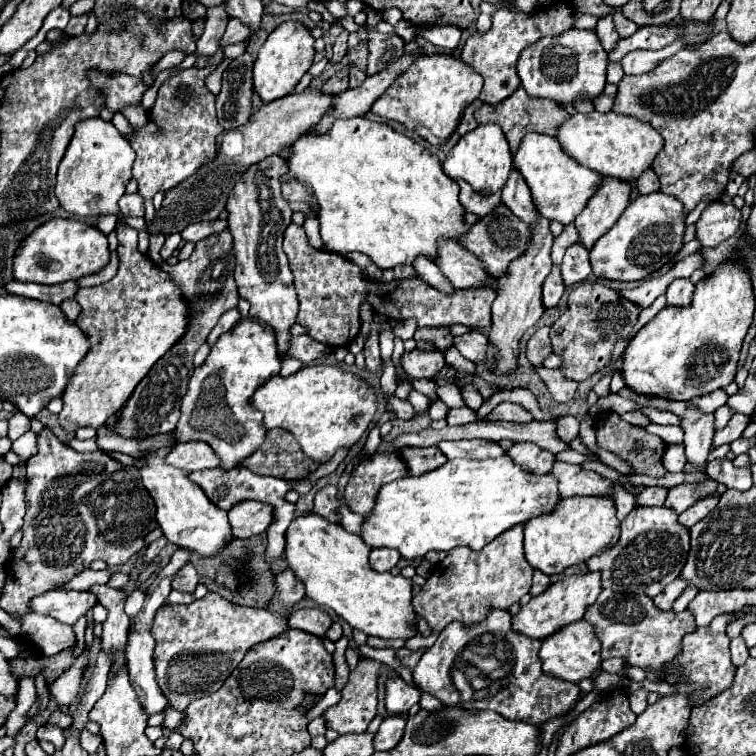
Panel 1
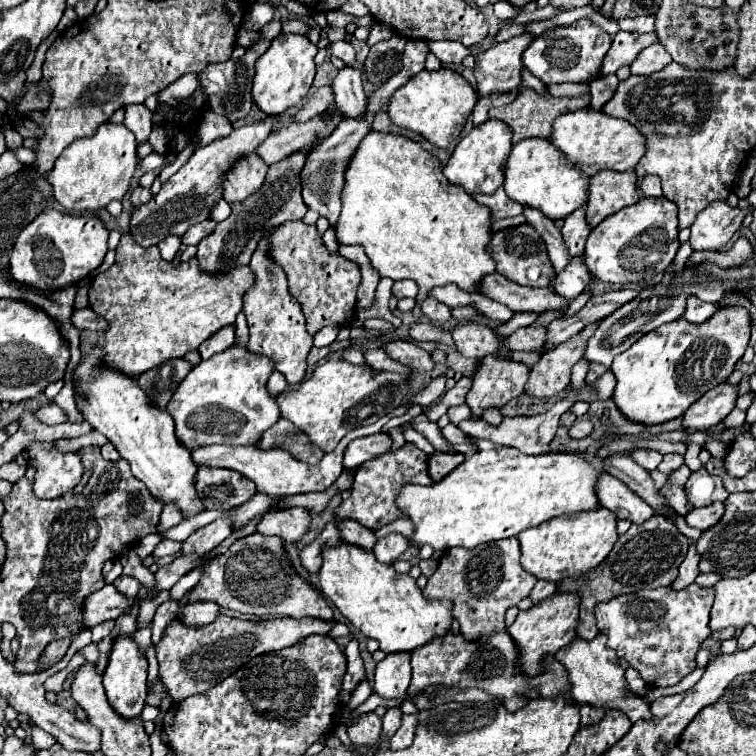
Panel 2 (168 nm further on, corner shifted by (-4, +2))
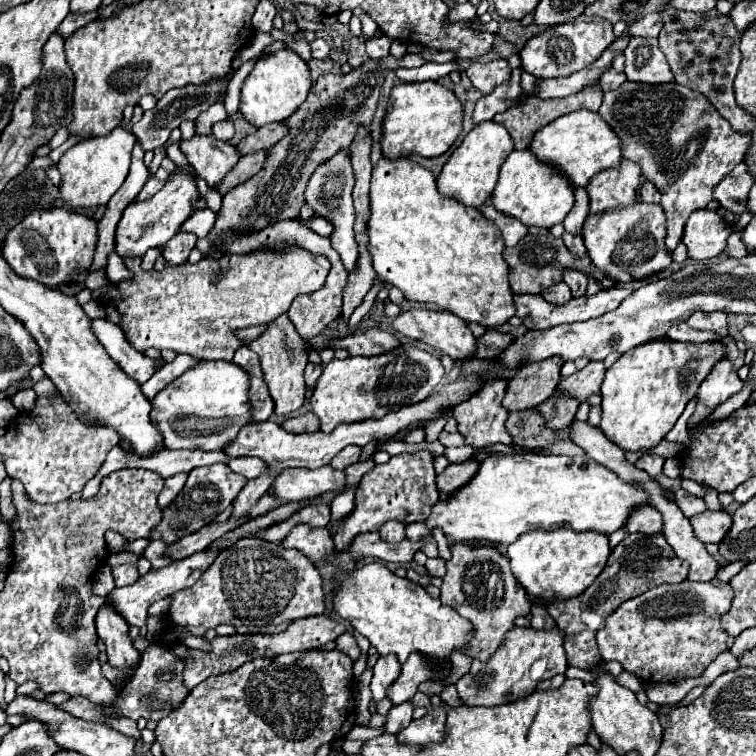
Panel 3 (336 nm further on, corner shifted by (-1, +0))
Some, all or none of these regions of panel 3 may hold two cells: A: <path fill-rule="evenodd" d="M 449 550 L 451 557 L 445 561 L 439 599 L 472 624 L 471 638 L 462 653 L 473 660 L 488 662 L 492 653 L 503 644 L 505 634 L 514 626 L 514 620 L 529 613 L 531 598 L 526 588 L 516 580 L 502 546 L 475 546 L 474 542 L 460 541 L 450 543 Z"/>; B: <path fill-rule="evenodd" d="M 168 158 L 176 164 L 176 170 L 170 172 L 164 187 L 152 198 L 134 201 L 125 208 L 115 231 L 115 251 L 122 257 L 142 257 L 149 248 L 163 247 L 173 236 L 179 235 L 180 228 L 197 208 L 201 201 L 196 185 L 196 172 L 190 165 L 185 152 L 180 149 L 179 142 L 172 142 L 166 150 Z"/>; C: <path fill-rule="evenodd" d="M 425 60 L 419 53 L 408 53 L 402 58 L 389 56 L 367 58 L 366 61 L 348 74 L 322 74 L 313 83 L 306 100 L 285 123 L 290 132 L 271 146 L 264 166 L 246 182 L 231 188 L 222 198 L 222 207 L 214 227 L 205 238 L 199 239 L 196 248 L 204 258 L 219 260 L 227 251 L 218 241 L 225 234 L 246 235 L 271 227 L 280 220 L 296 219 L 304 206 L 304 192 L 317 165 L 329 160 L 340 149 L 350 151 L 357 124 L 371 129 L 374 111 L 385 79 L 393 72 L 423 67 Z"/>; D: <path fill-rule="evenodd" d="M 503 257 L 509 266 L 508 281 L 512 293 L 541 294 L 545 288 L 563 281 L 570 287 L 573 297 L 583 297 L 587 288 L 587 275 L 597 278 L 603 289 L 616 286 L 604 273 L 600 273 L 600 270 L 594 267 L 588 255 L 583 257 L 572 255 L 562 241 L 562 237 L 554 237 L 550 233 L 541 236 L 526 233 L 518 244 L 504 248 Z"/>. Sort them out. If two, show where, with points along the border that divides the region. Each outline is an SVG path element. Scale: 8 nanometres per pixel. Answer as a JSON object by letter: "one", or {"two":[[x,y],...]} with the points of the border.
{"A":"one","B":"one","C":"one","D":{"two":[[586,275],[582,271],[566,267],[560,271],[562,280]]}}

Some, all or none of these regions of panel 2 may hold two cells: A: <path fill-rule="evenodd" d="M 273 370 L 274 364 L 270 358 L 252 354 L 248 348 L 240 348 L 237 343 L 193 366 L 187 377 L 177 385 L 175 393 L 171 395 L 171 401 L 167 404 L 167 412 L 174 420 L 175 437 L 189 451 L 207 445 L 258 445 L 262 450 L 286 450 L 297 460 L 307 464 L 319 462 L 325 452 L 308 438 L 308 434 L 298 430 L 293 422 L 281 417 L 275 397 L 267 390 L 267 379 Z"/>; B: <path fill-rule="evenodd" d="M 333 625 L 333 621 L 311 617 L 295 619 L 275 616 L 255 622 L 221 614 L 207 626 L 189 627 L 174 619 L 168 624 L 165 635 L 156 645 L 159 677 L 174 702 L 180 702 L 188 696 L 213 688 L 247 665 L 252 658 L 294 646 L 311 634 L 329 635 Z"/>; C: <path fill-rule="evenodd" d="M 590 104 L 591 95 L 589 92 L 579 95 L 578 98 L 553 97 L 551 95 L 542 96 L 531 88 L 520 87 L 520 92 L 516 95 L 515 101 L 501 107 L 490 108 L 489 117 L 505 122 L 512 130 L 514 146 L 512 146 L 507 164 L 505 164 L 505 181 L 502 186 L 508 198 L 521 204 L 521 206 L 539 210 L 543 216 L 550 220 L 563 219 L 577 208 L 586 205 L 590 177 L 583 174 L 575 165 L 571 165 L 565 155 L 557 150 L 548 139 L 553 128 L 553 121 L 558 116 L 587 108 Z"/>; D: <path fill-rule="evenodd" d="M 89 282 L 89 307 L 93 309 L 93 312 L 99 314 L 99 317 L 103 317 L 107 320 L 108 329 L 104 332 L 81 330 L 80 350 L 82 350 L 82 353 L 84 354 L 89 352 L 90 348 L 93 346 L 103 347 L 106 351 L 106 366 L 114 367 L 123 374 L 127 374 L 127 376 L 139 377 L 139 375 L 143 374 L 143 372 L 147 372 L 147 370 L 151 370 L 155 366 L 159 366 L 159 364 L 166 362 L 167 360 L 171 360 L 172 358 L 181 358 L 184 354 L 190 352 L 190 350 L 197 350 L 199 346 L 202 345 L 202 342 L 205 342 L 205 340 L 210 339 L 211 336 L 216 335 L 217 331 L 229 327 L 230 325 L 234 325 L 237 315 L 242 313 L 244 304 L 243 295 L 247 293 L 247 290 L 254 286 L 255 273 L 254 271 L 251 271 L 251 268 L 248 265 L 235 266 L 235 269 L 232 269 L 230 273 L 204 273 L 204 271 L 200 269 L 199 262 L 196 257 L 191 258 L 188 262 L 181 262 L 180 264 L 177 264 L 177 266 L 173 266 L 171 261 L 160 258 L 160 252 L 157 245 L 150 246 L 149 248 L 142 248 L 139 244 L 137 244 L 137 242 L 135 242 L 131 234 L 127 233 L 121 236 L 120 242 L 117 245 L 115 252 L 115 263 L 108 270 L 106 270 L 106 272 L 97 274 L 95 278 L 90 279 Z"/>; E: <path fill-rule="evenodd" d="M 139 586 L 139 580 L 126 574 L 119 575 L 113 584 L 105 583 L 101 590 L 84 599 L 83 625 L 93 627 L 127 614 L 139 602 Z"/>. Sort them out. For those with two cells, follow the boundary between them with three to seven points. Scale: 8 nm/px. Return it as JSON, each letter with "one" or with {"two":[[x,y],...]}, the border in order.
{"A":{"two":[[280,416],[259,438],[258,444]]},"B":"one","C":{"two":[[547,139],[531,136],[520,139],[514,144]]},"D":"one","E":{"two":[[113,584],[120,593],[136,597]]}}

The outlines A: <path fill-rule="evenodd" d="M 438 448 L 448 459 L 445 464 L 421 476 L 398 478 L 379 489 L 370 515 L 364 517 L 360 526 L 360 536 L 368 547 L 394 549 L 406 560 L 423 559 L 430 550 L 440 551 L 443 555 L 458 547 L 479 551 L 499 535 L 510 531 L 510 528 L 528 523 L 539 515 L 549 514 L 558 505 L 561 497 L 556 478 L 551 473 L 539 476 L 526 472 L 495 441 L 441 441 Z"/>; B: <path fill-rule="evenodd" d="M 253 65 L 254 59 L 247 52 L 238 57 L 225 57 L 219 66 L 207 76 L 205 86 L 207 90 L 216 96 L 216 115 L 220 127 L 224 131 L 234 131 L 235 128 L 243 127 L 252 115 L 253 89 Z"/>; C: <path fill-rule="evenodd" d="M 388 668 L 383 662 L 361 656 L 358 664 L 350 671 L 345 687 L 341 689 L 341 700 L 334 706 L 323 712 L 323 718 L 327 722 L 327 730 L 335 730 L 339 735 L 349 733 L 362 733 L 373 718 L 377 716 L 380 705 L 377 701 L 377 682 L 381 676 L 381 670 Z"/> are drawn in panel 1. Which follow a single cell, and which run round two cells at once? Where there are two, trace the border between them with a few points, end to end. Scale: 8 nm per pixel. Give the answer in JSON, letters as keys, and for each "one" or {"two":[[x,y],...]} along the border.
{"A":{"two":[[505,453],[500,456],[486,458],[448,459]]},"B":{"two":[[233,58],[221,74],[221,86],[216,95]]},"C":"one"}

